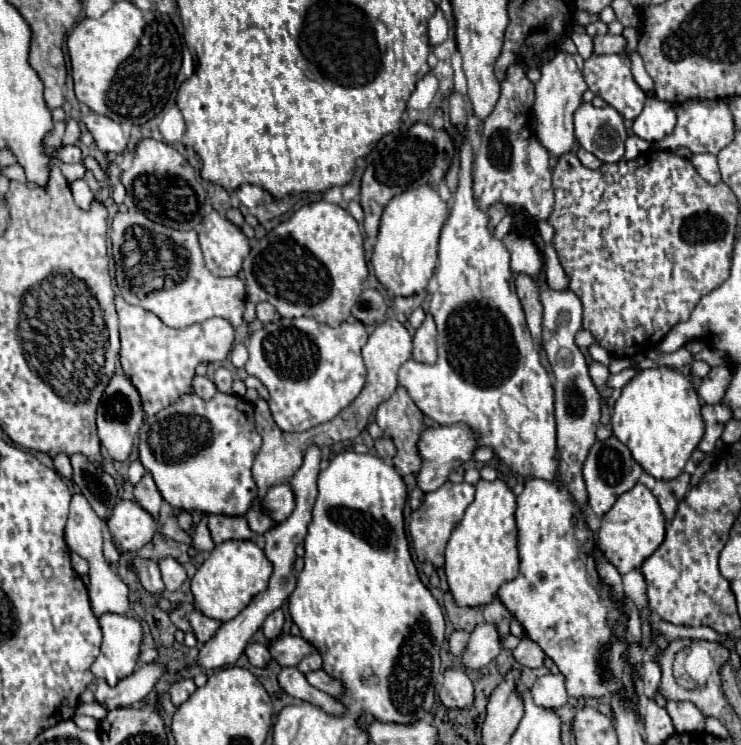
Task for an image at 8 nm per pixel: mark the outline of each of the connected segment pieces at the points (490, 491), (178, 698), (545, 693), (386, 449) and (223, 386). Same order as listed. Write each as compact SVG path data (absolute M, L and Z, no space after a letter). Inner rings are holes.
M481 479L475 485L475 501L465 509L463 519L453 527L445 549L445 573L449 589L461 607L479 607L497 597L505 581L519 573L517 553L517 525L515 525L517 497L511 487L501 481Z
M183 677L183 679L175 681L175 683L171 685L171 689L169 689L173 705L175 705L175 707L179 707L183 701L187 701L187 699L189 699L189 695L191 695L195 689L197 689L197 687L195 687L193 679L185 679L185 677Z
M549 673L549 675L543 675L539 677L533 687L531 687L531 693L533 693L533 699L535 703L539 703L541 707L561 707L567 703L569 695L565 691L565 675L563 673Z
M379 437L379 439L375 439L375 451L377 451L377 455L381 459L391 461L393 455L395 455L395 445L393 445L393 441L389 437Z
M219 367L219 369L215 371L213 383L217 385L217 389L219 389L221 393L231 393L231 383L233 383L233 375L231 375L231 371L225 369L225 367Z

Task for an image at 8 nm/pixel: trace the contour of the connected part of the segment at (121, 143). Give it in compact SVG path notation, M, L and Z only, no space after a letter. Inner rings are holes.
M93 111L81 113L81 121L89 129L89 133L95 137L95 143L103 153L117 153L117 155L125 153L129 137L121 131L119 123L103 115L95 115Z

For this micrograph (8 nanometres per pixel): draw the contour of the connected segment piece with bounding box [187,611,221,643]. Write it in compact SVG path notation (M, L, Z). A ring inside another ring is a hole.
M189 611L187 613L187 621L191 623L193 627L193 633L195 637L205 643L207 639L211 639L211 635L215 635L215 631L219 629L219 621L217 619L211 619L211 617L205 617L201 611Z

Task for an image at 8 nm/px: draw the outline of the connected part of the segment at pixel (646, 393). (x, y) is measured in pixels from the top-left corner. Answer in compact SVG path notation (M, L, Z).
M673 367L639 371L623 389L611 415L613 435L625 443L633 459L655 479L675 479L699 445L705 423L699 395L687 375Z

